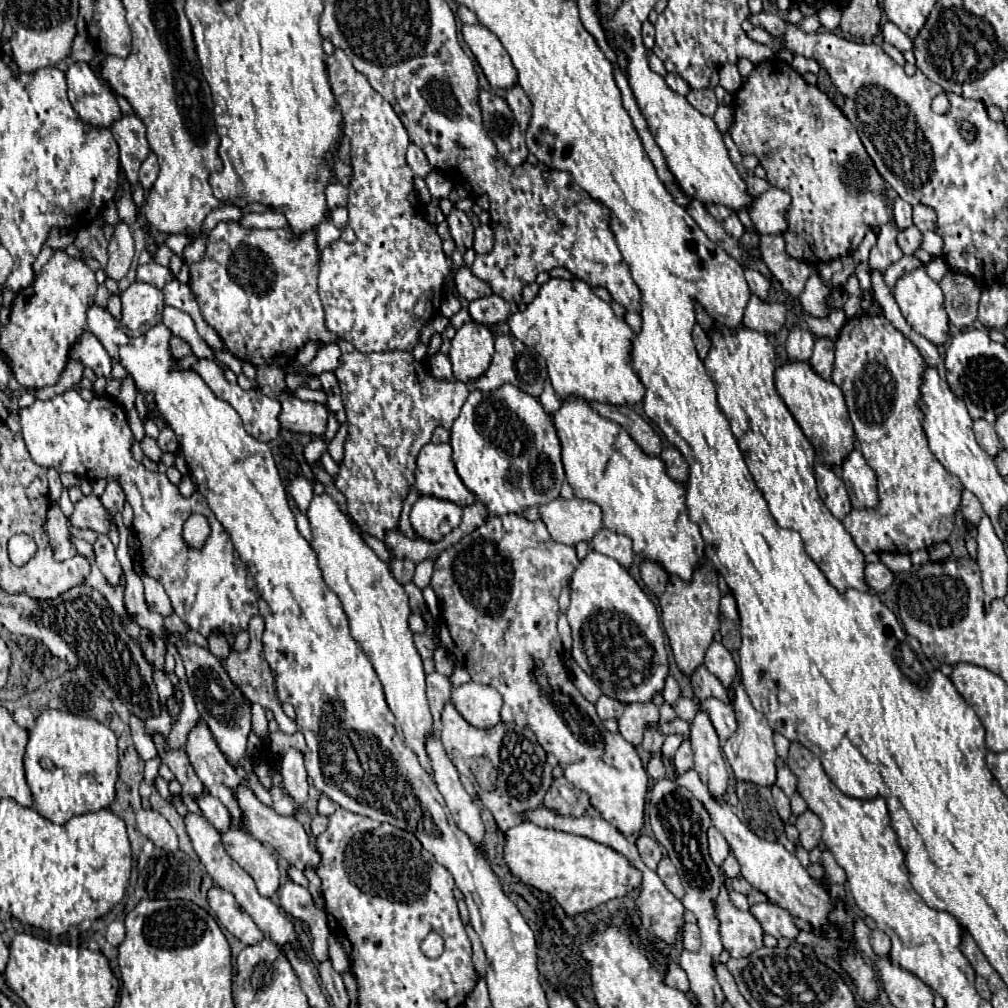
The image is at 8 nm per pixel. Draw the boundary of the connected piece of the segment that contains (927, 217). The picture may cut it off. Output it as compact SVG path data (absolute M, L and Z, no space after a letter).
M916 205L914 207L914 225L920 231L932 231L934 229L934 221L936 221L936 213L932 207L928 205Z

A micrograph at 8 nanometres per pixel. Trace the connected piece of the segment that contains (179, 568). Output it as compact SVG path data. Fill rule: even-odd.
M66 391L62 395L56 395L54 399L40 401L36 399L30 407L20 409L20 423L22 423L22 437L26 441L26 447L32 455L32 459L42 467L54 467L58 473L78 473L84 479L90 481L90 475L94 479L114 479L122 485L126 499L130 501L134 509L134 521L132 529L136 537L140 539L140 565L142 571L156 581L160 581L172 601L174 613L186 623L188 629L202 633L204 637L210 637L212 633L232 633L238 635L240 631L248 629L248 621L252 615L258 613L258 591L254 585L252 575L248 573L246 565L242 563L240 555L236 553L228 533L220 525L220 521L212 515L206 499L194 491L190 497L182 497L180 489L168 481L164 473L156 473L146 469L142 463L138 463L132 453L130 445L134 441L132 431L126 421L126 413L122 411L120 403L110 397L94 397L92 401L84 401L78 391ZM192 513L202 513L210 521L210 537L202 549L186 549L186 543L182 539L182 525Z

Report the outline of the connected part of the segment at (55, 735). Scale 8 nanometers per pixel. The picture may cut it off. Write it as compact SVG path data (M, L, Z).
M48 709L40 713L36 719L36 727L30 731L30 741L24 755L24 767L26 767L26 779L34 795L34 807L36 811L50 819L52 823L64 825L70 817L92 813L108 807L114 801L116 795L116 779L118 779L118 747L116 747L116 735L110 727L98 723L92 717L80 717L58 709Z

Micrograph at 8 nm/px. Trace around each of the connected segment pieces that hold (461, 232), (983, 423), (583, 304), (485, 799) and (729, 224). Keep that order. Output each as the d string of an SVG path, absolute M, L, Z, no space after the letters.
M452 209L452 213L448 215L448 225L450 225L450 233L452 233L452 239L456 241L456 245L472 249L474 227L472 227L470 219L466 217L466 213Z
M976 419L976 421L974 421L974 433L976 433L978 445L980 445L990 457L996 457L996 453L1002 449L1002 445L1000 445L1000 441L998 441L998 435L996 435L992 423L988 423L986 419Z
M548 279L540 285L538 295L526 309L514 313L508 319L512 327L512 335L522 341L526 347L538 351L548 363L548 375L552 381L554 391L560 397L570 393L598 403L612 403L612 405L634 405L642 401L646 389L632 369L632 339L634 331L626 325L624 319L616 317L612 307L604 303L598 295L594 295L592 287L582 279Z
M448 701L442 711L442 745L460 775L466 775L478 793L478 799L492 811L498 831L506 833L516 823L526 821L526 811L542 805L544 793L552 783L552 767L546 763L546 751L538 745L534 733L514 723L498 723L492 729L476 729L464 721Z
M732 213L732 215L730 215L728 219L724 219L720 225L722 225L724 231L726 231L728 235L732 235L734 239L740 239L742 233L744 233L744 225L742 225L740 219L736 217L736 213Z

